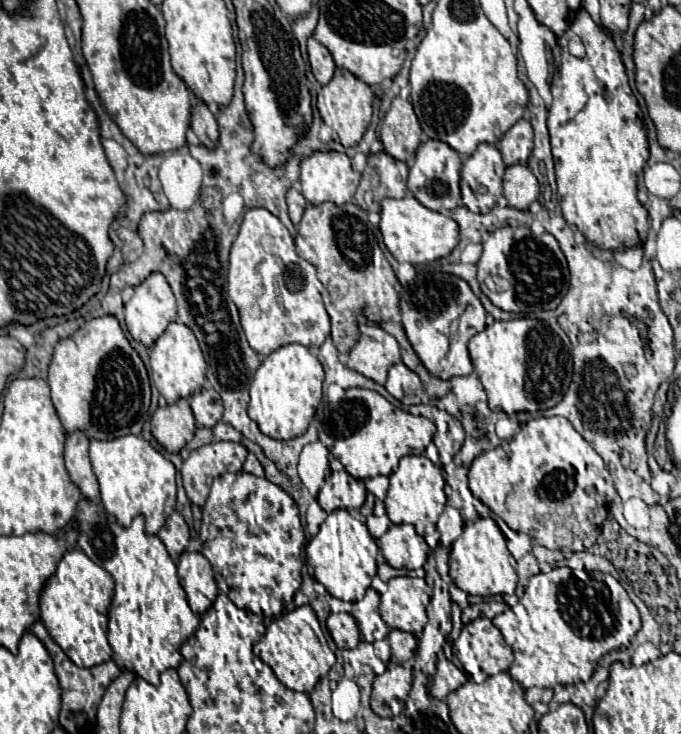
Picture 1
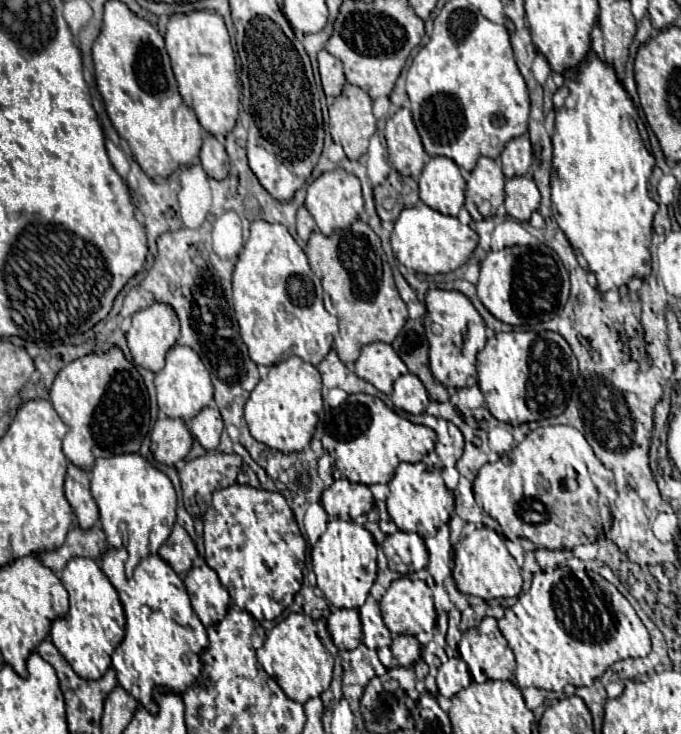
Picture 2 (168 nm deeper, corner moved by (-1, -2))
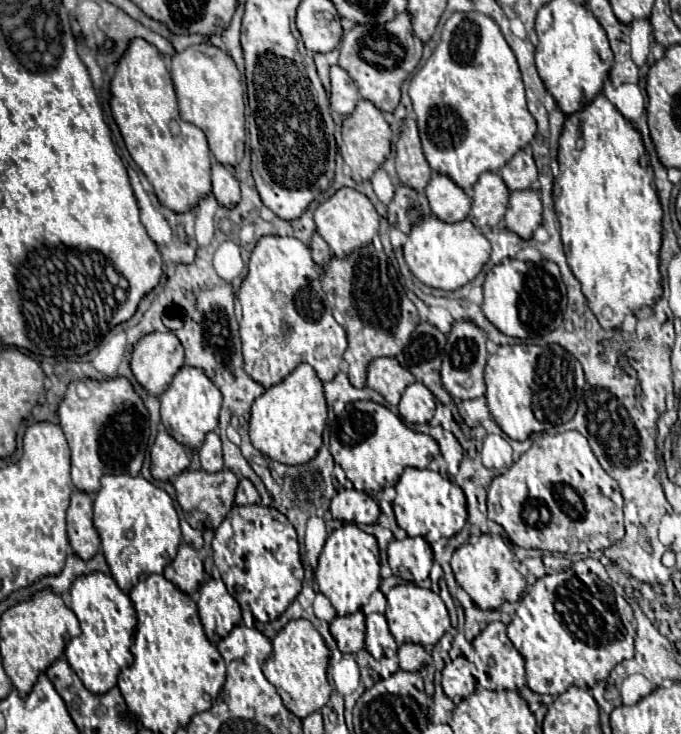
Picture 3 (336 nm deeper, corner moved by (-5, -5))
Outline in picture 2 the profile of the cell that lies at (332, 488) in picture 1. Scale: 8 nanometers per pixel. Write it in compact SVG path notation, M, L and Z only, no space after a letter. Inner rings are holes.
M337 479L329 489L323 491L321 503L325 511L339 519L355 519L365 515L373 507L373 495L367 485Z

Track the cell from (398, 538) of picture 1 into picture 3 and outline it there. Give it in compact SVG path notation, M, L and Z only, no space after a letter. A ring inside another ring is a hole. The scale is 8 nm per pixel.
M420 536L393 540L387 548L387 554L393 574L407 582L425 580L434 562L430 544Z

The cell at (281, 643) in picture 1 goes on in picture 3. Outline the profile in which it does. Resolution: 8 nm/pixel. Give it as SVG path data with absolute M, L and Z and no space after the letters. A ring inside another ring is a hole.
M291 620L275 638L273 652L263 664L265 678L277 688L283 704L299 718L309 716L311 712L321 710L329 702L331 686L327 680L329 650L321 634L307 620Z

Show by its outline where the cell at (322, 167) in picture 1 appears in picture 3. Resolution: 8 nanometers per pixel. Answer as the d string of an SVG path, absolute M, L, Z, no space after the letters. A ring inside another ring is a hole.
M339 188L333 196L329 196L325 202L321 202L315 210L315 224L317 232L325 238L331 252L335 256L347 256L355 248L361 248L373 240L373 236L379 232L379 216L373 208L371 200L353 188Z

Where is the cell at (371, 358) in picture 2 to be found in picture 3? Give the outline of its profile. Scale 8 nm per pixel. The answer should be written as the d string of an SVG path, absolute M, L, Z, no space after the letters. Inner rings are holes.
M375 358L367 366L367 386L377 390L393 406L397 406L403 390L413 382L415 376L397 358Z

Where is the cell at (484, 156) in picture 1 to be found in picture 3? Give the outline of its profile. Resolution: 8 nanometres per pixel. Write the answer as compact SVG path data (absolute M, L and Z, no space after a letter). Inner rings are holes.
M483 172L473 186L473 204L469 220L475 228L491 226L495 228L505 216L509 202L509 188L497 172Z

